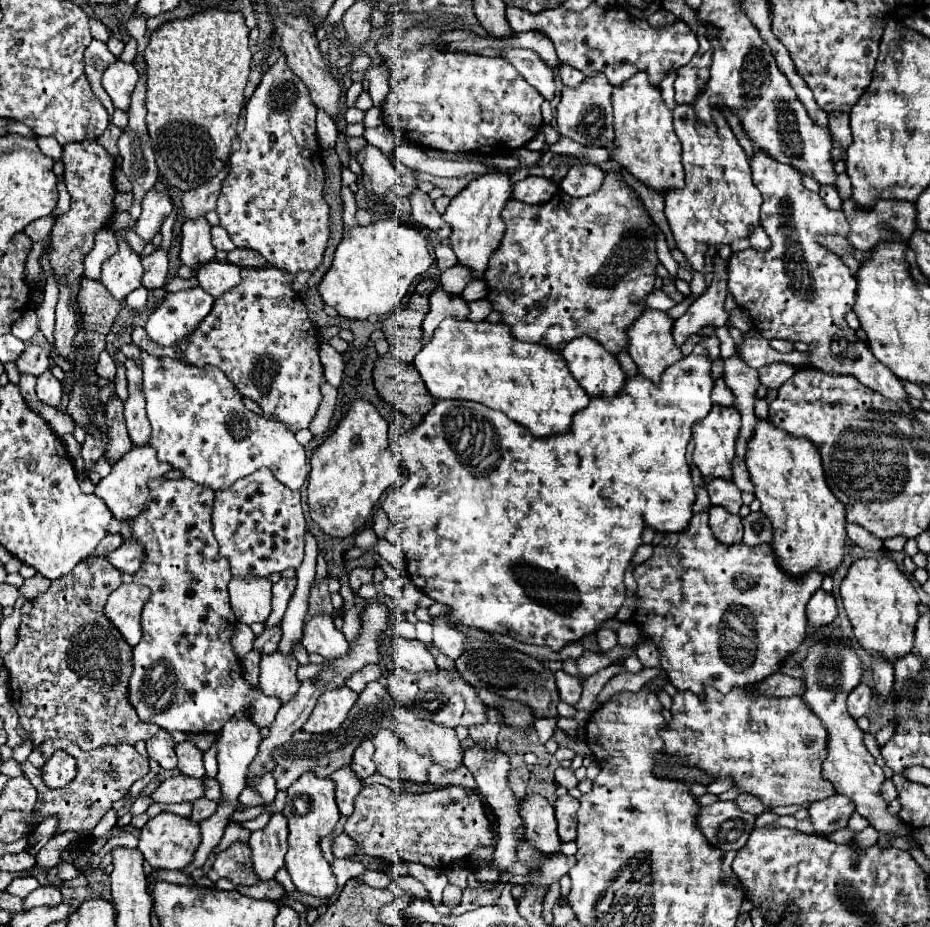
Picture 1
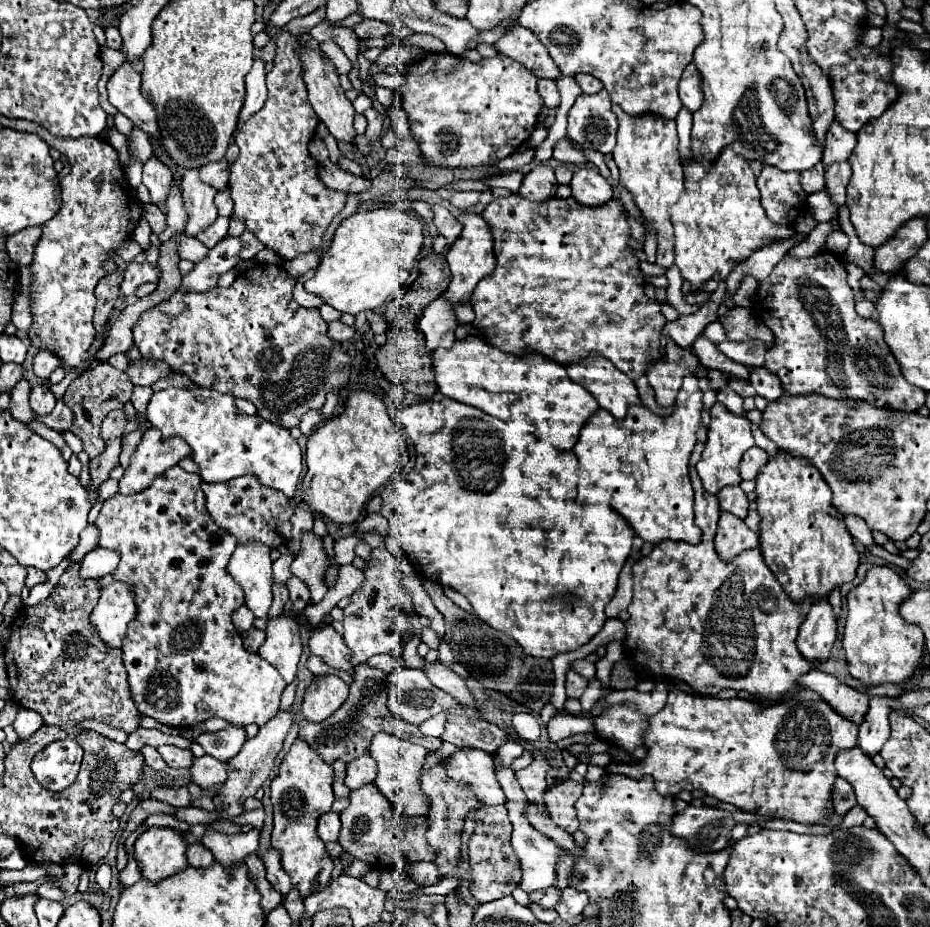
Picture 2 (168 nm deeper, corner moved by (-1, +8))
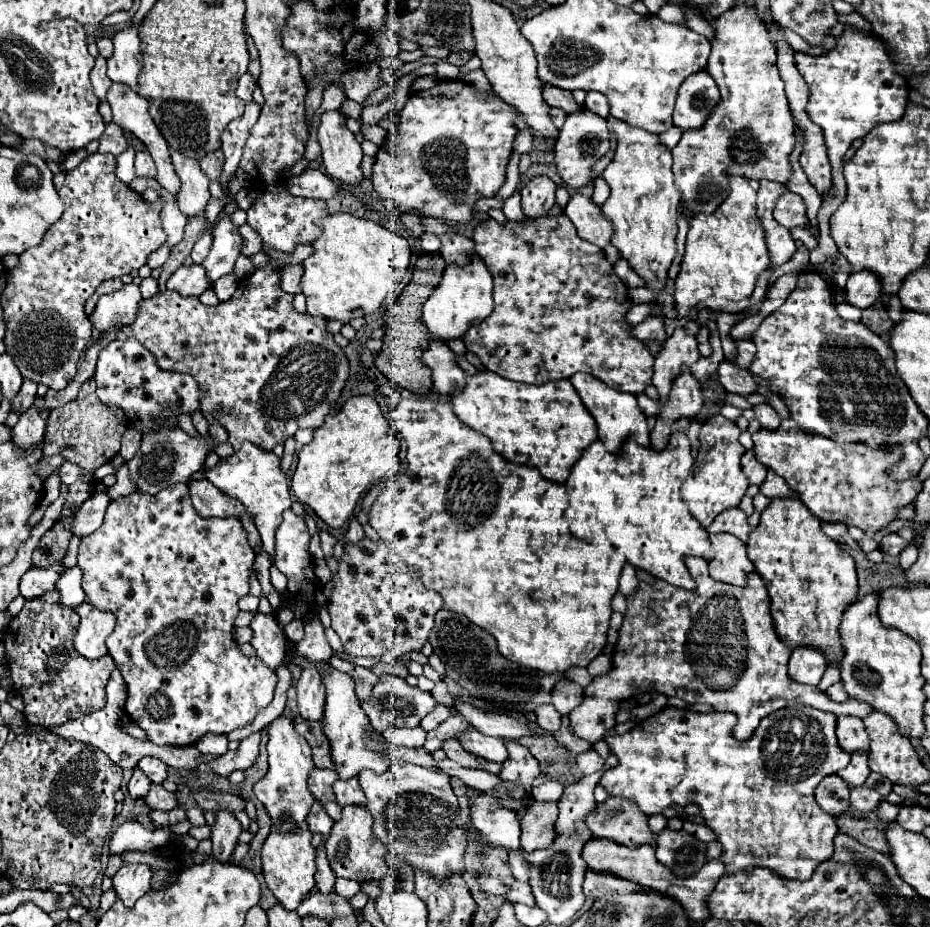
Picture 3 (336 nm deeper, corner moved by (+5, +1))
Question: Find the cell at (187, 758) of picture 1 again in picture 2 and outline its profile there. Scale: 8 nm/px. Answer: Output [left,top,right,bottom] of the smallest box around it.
[157,745,193,769]

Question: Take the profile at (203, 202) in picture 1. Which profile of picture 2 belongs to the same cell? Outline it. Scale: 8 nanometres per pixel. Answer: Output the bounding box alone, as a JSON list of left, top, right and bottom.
[201,143,239,191]

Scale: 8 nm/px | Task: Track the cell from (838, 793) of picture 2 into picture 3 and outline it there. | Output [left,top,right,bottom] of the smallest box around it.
[815,774,849,816]

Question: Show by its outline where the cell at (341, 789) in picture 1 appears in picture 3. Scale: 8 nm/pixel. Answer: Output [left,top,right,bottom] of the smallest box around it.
[309,768,341,820]

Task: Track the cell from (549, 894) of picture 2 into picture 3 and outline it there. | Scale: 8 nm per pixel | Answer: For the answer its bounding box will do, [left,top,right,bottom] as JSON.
[507,882,535,906]

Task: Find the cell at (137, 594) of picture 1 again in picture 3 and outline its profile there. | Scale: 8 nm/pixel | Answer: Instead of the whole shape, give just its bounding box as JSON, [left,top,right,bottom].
[75,602,115,658]

